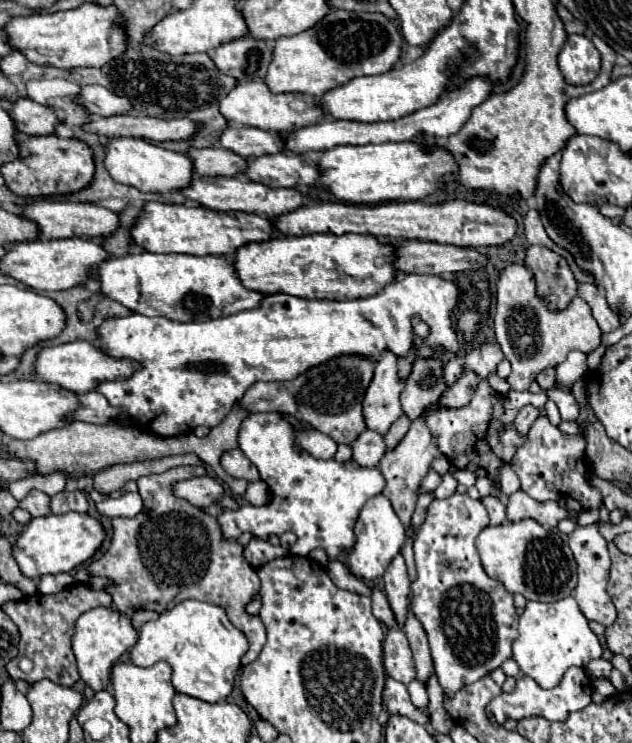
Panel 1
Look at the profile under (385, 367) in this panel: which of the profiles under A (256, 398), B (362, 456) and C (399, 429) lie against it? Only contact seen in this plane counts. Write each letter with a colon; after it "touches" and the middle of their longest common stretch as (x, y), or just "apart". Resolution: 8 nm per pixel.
A: touches (365, 392)
B: touches (375, 430)
C: touches (393, 422)

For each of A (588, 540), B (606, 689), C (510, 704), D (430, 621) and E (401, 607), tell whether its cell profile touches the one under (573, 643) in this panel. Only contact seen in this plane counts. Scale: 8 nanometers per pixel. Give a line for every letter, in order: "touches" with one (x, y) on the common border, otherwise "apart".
A: touches (579, 609)
B: apart
C: touches (552, 686)
D: touches (516, 636)
E: apart

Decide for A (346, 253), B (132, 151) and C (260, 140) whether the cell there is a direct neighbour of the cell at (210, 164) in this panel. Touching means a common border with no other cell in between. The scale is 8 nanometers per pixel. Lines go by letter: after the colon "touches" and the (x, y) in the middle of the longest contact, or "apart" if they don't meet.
A: apart
B: touches (191, 161)
C: touches (232, 151)

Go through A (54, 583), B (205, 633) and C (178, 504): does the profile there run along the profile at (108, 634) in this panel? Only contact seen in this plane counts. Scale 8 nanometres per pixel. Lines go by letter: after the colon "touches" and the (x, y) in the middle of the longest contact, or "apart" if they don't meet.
A: apart
B: touches (135, 643)
C: touches (120, 610)

